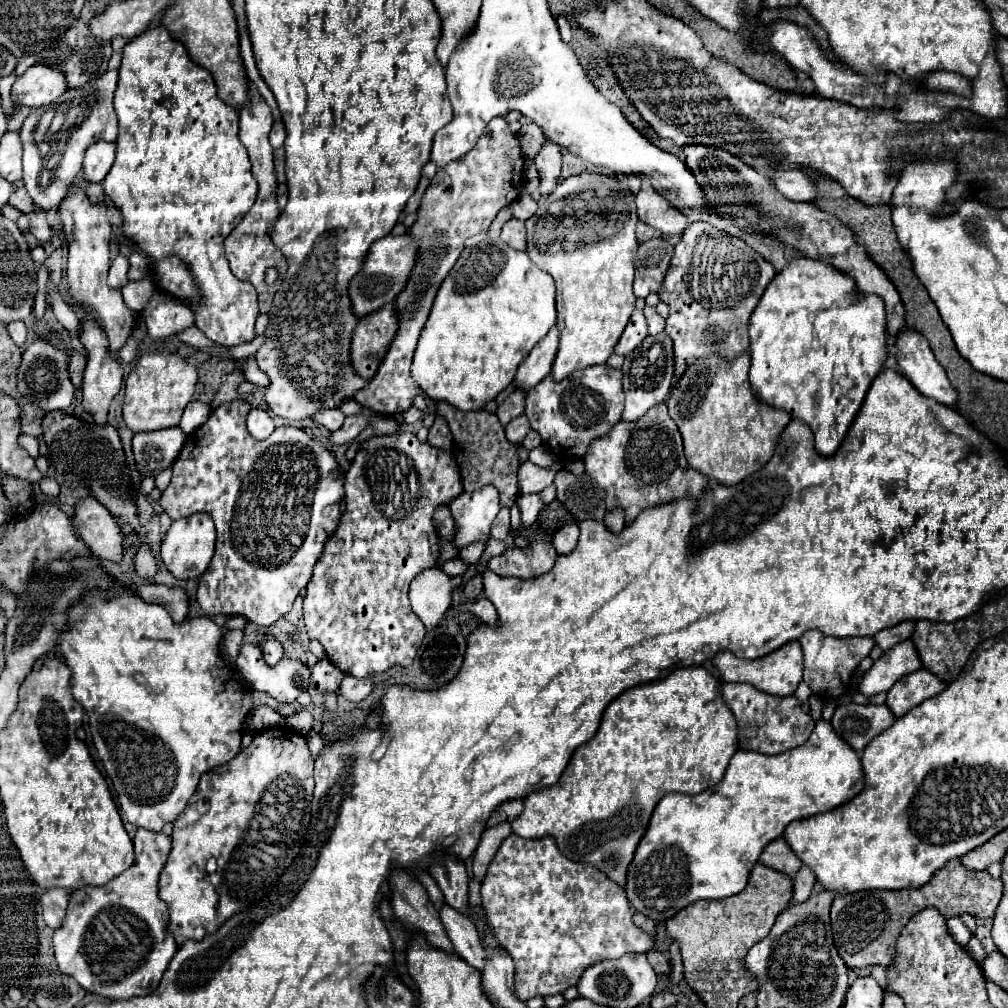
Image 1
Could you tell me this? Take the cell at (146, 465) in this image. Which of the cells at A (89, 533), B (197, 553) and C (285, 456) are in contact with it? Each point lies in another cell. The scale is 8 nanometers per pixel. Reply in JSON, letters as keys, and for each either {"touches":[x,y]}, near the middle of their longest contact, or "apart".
{"A":"apart","B":"apart","C":{"touches":[179,451]}}

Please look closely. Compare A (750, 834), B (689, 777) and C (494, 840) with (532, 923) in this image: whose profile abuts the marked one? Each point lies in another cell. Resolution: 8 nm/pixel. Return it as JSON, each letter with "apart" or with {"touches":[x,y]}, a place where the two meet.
{"A":{"touches":[628,900]},"B":{"touches":[570,858]},"C":{"touches":[495,855]}}

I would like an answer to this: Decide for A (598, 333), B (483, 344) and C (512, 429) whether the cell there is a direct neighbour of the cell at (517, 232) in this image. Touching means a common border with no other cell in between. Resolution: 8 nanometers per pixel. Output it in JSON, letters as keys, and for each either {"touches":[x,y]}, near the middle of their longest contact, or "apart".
{"A":{"touches":[526,235]},"B":{"touches":[511,245]},"C":"apart"}

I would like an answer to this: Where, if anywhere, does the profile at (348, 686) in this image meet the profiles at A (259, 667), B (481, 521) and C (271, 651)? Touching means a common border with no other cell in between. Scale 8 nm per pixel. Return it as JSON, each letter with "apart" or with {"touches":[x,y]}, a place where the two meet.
{"A":"apart","B":"apart","C":"apart"}

